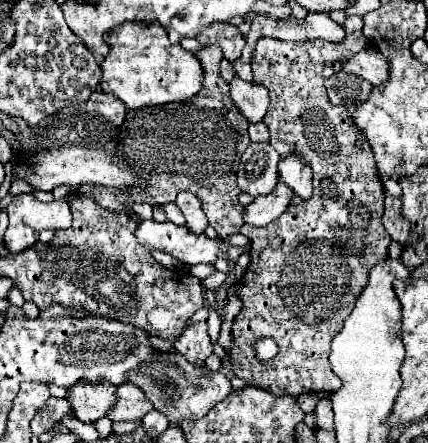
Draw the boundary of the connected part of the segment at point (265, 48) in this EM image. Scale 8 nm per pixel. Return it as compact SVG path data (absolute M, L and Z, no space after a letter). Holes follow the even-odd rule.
M360 31L348 33L342 43L316 39L288 43L260 37L252 55L254 83L270 89L270 107L264 123L270 129L272 147L280 155L286 155L292 149L302 153L304 161L310 163L314 171L314 195L310 199L294 195L288 209L276 221L266 227L242 225L240 229L240 233L250 239L252 249L244 279L232 285L242 301L242 309L232 321L232 347L228 359L236 377L254 381L256 387L274 395L298 397L302 393L334 393L342 385L340 377L330 369L330 343L334 333L342 327L342 321L350 315L358 293L364 289L370 267L388 257L388 245L392 239L382 225L384 187L378 179L374 155L370 153L370 145L362 143L362 147L358 147L362 131L354 125L348 109L330 103L322 77L326 65L337 59L350 59L362 47L366 47L366 37ZM262 337L272 337L278 343L278 355L272 361L254 359L254 341Z

